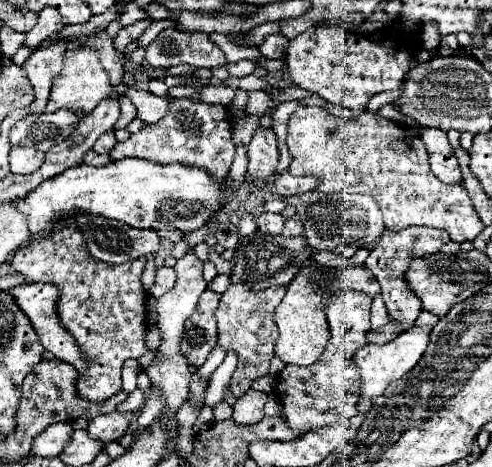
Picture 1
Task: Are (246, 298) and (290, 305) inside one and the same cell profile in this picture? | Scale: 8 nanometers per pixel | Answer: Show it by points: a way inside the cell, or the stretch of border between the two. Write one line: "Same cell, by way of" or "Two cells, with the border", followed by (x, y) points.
Two cells, with the border (276, 355), (274, 349), (278, 338), (278, 328), (275, 324), (274, 313), (281, 300), (285, 297), (286, 287)

